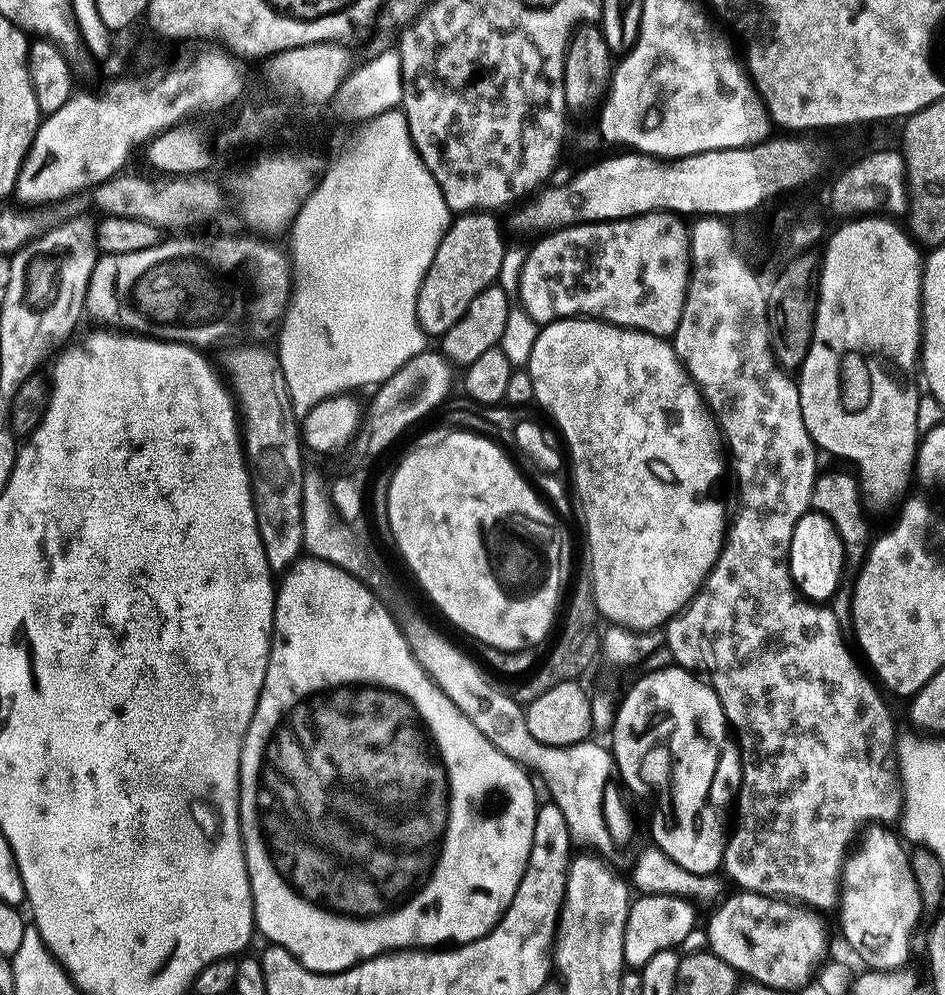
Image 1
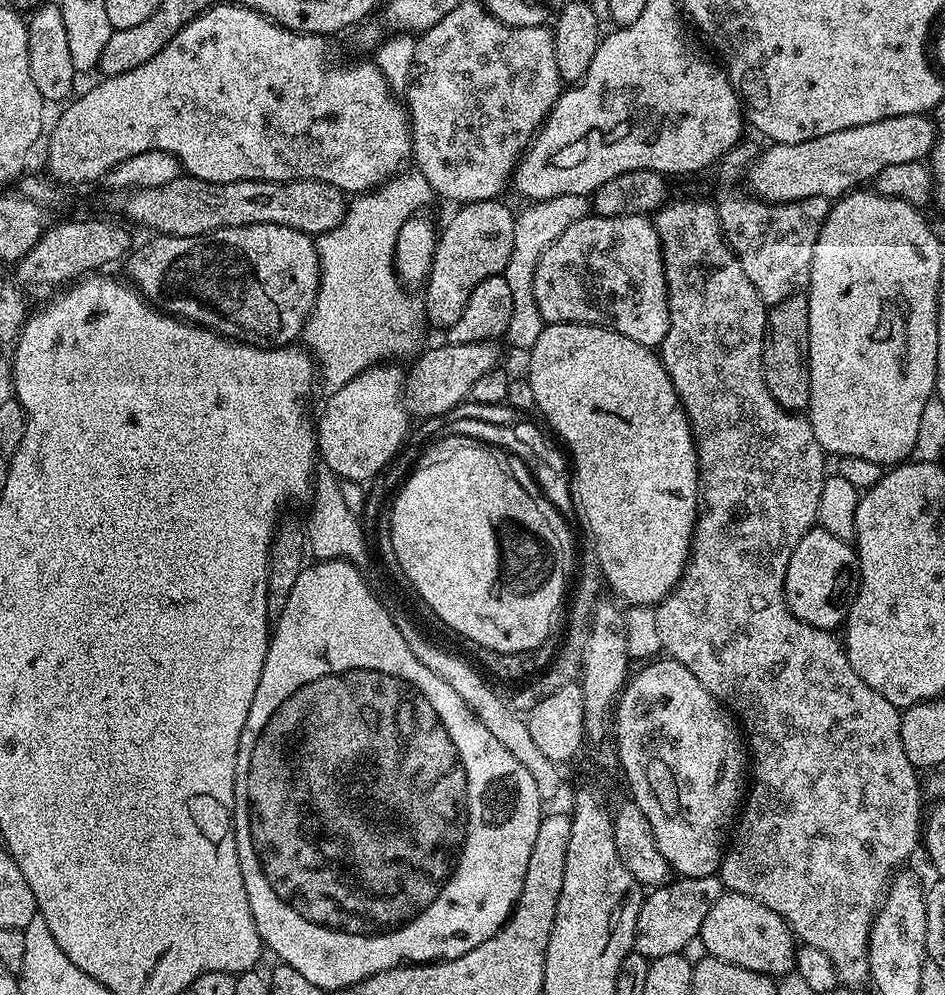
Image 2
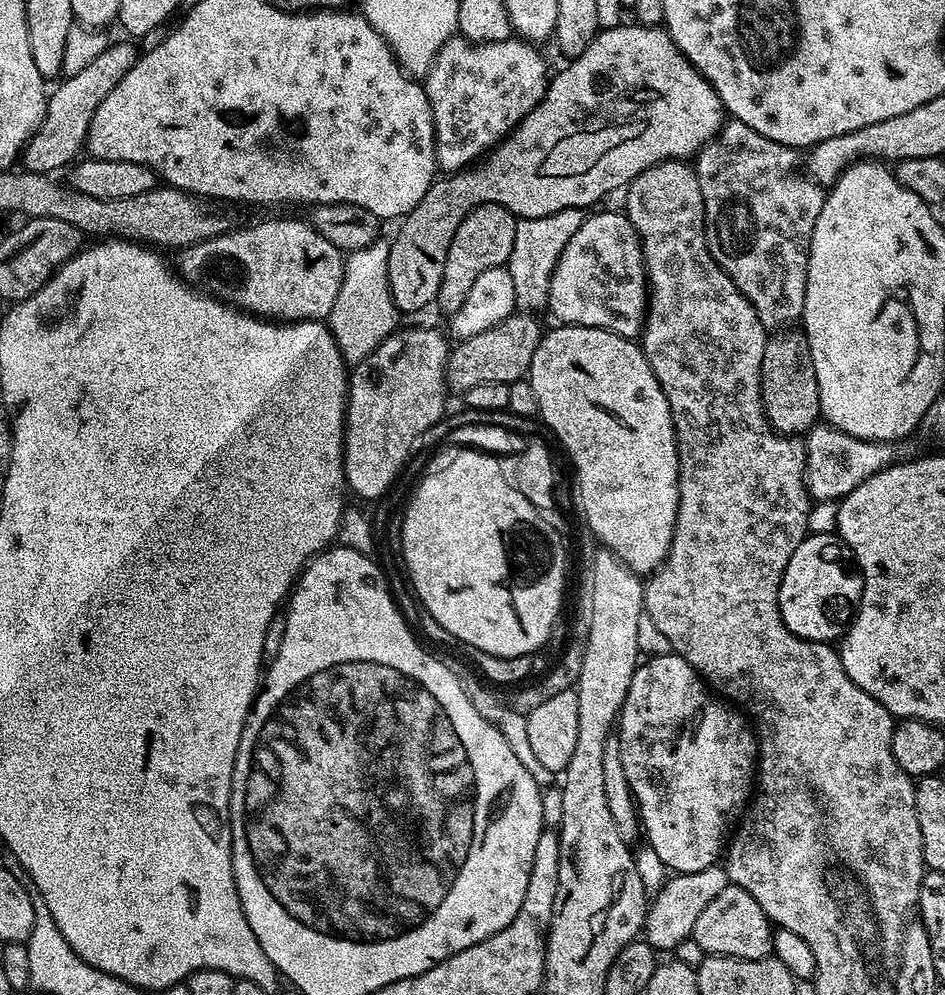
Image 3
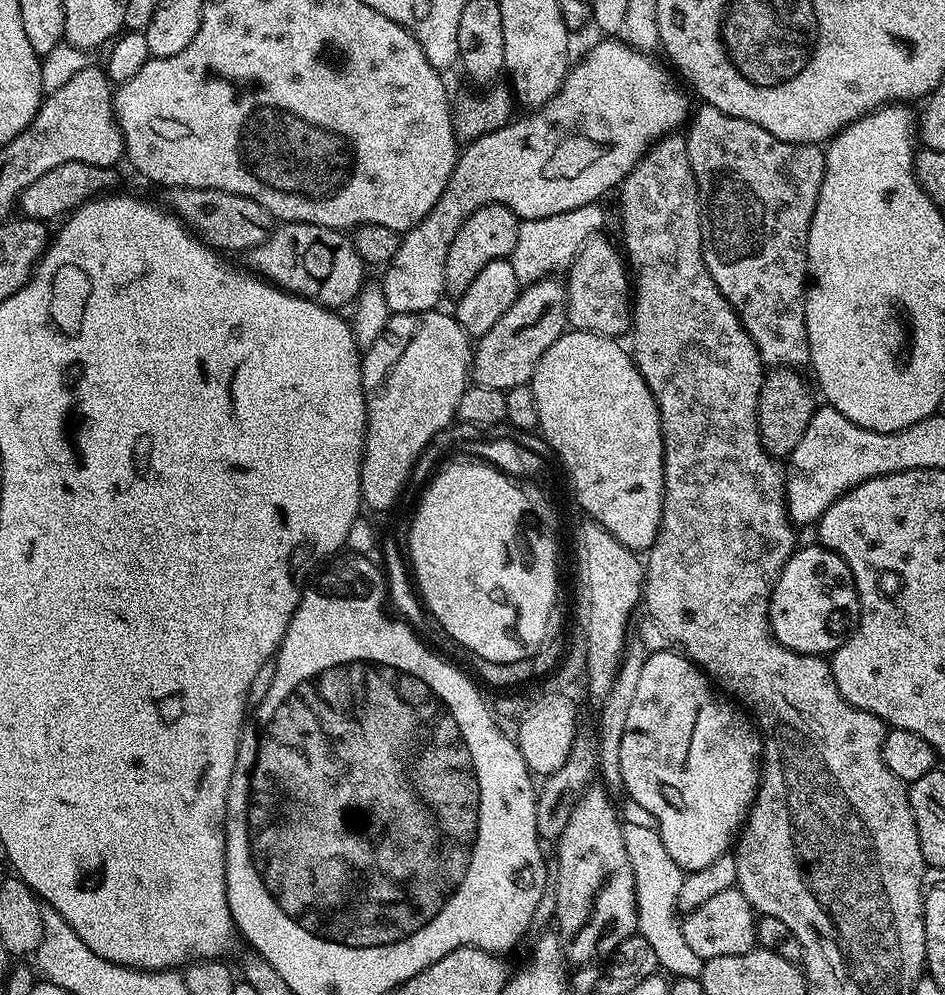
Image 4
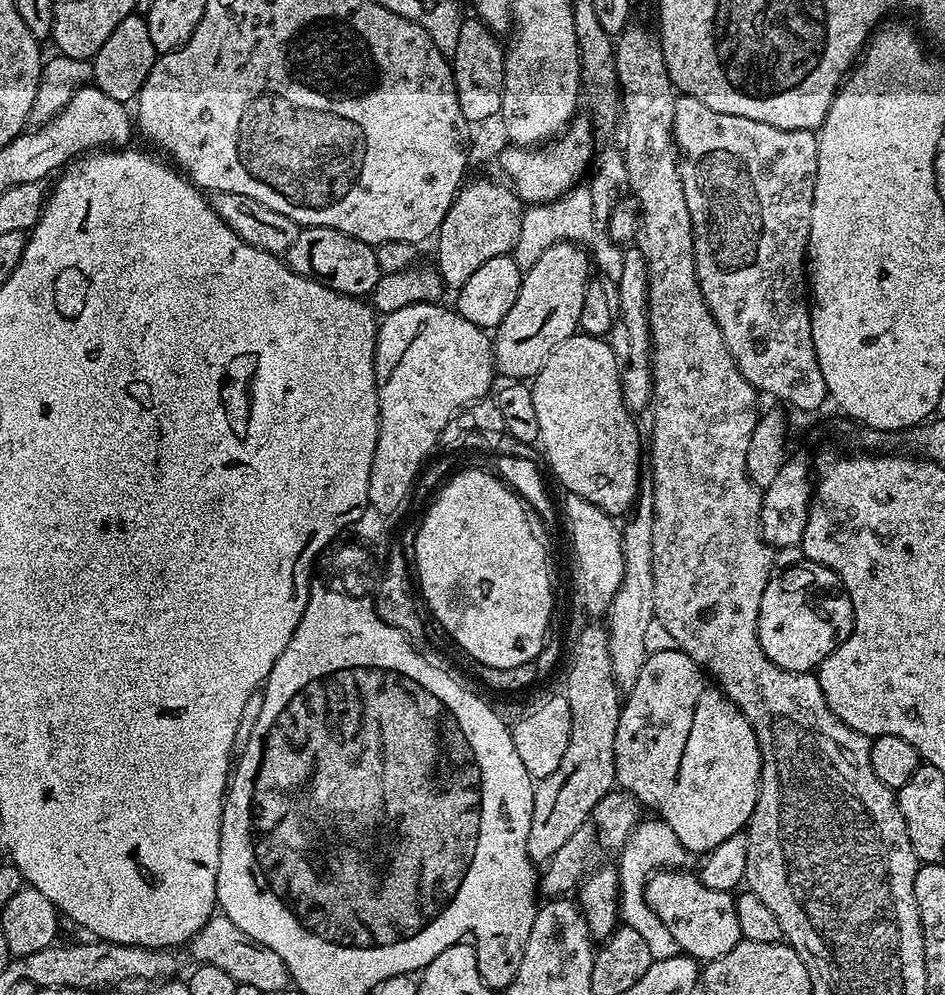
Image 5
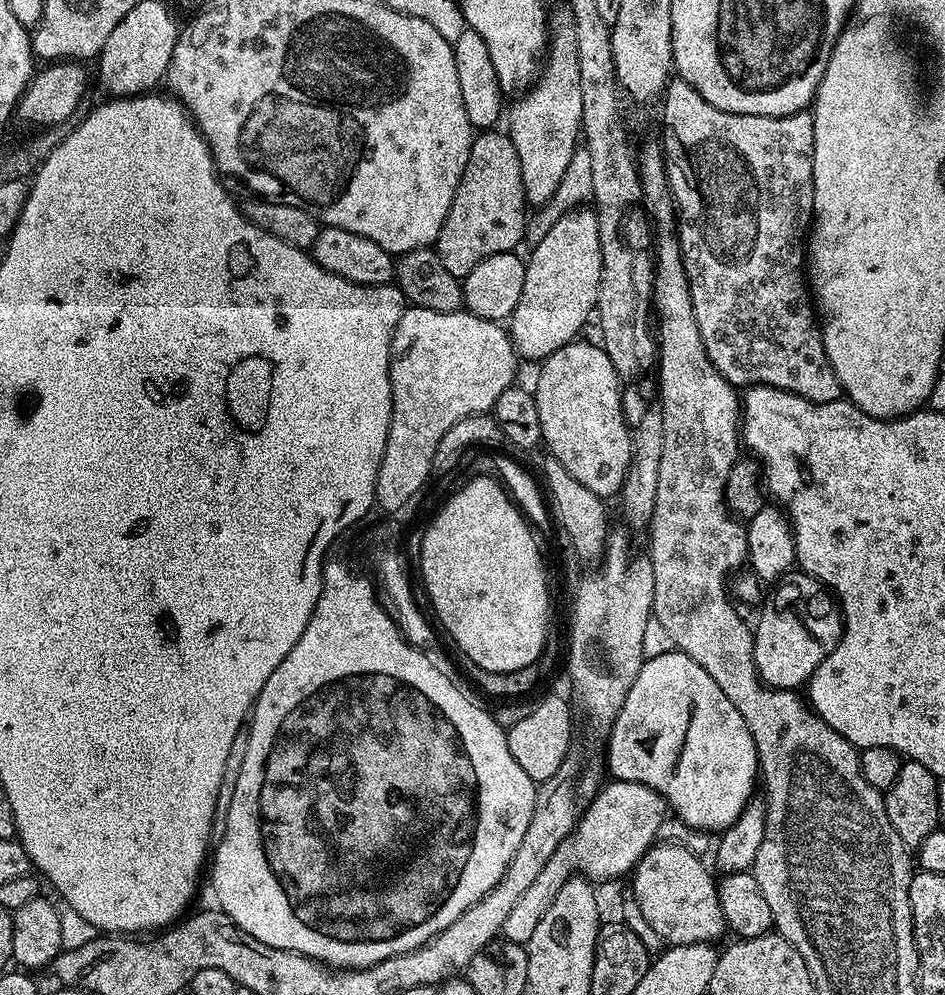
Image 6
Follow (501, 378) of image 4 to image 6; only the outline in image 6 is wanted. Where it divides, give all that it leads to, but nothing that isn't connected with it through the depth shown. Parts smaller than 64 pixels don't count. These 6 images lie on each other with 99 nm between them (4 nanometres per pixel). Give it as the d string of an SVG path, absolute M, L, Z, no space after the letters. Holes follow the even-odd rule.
M581 206L566 213L550 230L546 230L546 238L531 245L532 253L526 256L524 269L526 282L522 282L522 294L518 297L518 306L514 306L506 331L512 338L517 357L521 361L536 360L543 362L550 354L554 354L562 346L573 343L576 336L584 328L584 323L593 319L596 303L599 300L598 286L605 279L604 266L606 260L599 246L598 218L591 207Z

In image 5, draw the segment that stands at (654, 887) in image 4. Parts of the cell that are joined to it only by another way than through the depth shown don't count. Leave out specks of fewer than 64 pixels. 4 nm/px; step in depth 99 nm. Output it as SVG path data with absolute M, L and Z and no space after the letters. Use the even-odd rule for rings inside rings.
M659 818L643 819L636 824L634 830L627 836L626 842L619 849L616 869L619 874L620 888L620 917L621 921L632 930L636 930L646 943L649 944L650 954L653 960L661 961L664 958L679 955L679 948L670 930L663 926L661 919L654 914L652 908L645 900L645 888L649 878L658 871L680 870L688 866L692 859L688 849L678 842L678 836L674 834L670 826Z

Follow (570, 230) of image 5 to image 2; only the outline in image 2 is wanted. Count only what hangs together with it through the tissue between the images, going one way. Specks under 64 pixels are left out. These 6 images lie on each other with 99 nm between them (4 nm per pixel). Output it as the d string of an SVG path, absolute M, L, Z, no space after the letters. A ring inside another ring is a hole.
M566 195L541 202L532 202L527 207L524 213L516 216L514 250L502 274L510 286L510 295L514 301L514 311L510 314L510 326L506 333L506 340L509 340L516 348L531 350L538 342L538 334L542 334L542 330L546 327L542 314L538 310L538 302L534 300L534 272L538 270L538 262L544 251L571 224L589 215L590 200L586 196Z

